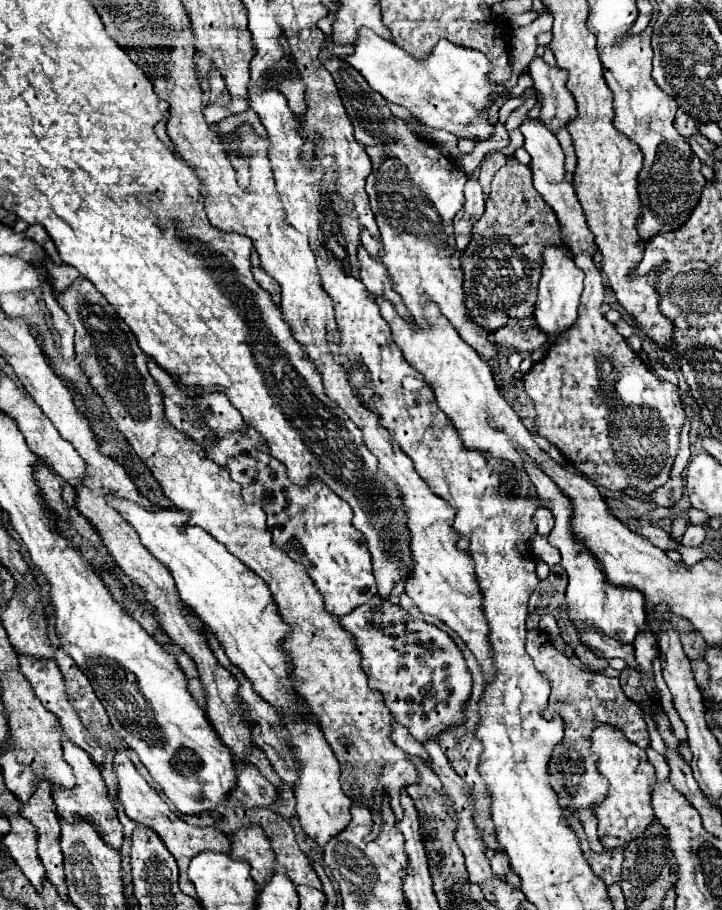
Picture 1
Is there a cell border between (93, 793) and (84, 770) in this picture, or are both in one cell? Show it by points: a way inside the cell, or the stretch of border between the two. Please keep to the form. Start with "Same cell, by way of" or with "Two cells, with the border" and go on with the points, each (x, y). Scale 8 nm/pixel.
Same cell, by way of (93, 784)

